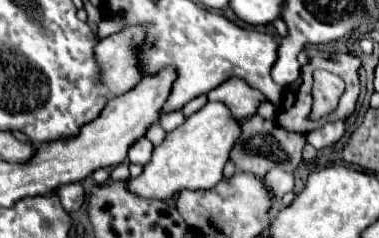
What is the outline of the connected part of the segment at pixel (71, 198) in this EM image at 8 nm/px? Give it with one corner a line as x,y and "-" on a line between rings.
81,182
59,186
55,192
57,192
57,196
67,212
77,212
85,200
85,190
83,190

